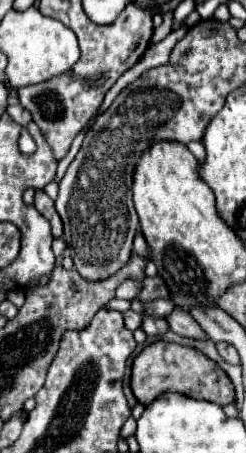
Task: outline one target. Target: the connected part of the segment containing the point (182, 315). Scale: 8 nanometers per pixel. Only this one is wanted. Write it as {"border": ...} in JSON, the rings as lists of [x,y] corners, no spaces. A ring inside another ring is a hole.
{"border":[[[173,308],[173,312],[169,316],[165,316],[169,328],[173,332],[177,332],[179,336],[189,336],[189,338],[201,338],[205,340],[205,332],[201,332],[201,328],[197,328],[197,322],[181,308]]]}

